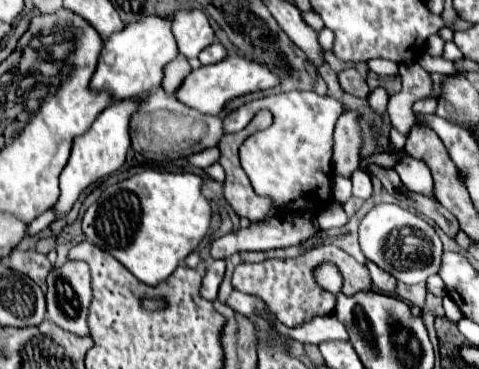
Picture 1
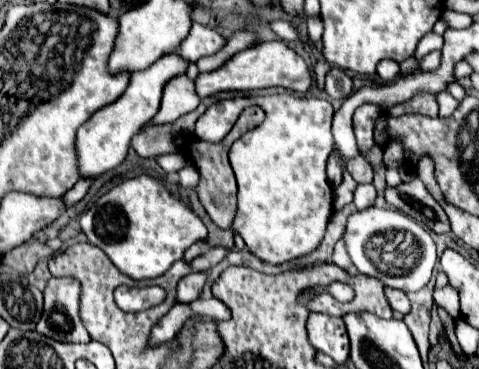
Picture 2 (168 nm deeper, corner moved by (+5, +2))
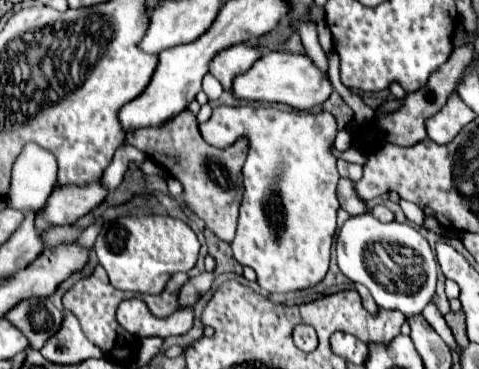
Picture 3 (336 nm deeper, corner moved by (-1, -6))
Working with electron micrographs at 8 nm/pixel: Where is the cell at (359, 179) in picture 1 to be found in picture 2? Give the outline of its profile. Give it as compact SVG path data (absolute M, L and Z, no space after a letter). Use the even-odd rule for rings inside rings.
M358 184L354 190L354 204L358 210L364 210L368 206L374 204L376 198L376 190L372 184Z

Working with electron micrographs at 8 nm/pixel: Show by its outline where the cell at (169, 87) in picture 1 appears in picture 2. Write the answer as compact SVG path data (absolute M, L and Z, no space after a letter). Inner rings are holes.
M176 76L168 80L162 92L162 102L158 114L150 120L150 124L168 124L186 112L194 110L200 104L200 98L194 94L194 82L188 76Z

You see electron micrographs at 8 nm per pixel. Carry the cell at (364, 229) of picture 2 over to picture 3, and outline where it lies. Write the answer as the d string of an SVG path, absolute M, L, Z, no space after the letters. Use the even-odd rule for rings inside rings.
M372 214L352 216L338 232L336 260L340 272L350 282L364 284L384 310L398 310L406 318L418 316L434 296L438 274L436 256L428 240L408 224L382 224Z

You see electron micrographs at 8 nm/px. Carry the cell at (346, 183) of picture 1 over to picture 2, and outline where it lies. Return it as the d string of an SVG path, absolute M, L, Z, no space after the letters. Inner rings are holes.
M334 154L328 160L328 182L332 184L332 188L336 188L336 184L342 180L342 168L338 164L338 160L334 158Z

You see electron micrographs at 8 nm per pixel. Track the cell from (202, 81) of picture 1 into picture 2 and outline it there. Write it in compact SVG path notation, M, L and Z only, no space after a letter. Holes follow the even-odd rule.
M282 40L274 42L260 42L254 44L238 54L234 54L228 62L224 62L220 68L212 72L200 72L194 80L198 98L212 96L222 90L260 90L268 86L282 86L294 92L306 92L312 84L312 76L308 72L308 66L302 56L298 56L294 50L290 50Z

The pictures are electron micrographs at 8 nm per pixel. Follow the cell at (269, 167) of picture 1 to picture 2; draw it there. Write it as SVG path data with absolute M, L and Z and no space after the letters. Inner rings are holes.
M274 94L274 96L256 96L256 98L232 98L220 100L212 104L196 122L196 136L208 142L220 142L238 120L240 112L246 106L262 106L266 118L252 132L246 132L240 140L232 144L230 164L234 168L238 180L238 214L234 218L232 230L238 232L246 248L270 264L282 264L286 260L294 260L318 248L328 218L332 214L334 192L326 180L326 160L332 152L332 132L330 122L334 108L328 100L320 98L298 98L290 94Z

